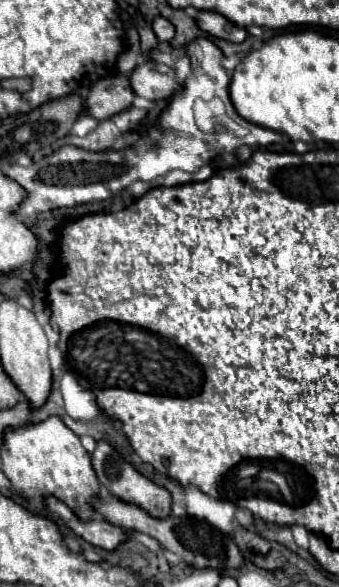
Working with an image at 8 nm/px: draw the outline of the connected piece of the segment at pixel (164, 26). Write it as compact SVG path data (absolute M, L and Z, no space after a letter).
M157 17L153 21L153 31L159 41L171 41L175 37L175 27L171 25L171 21L167 21L163 17Z

